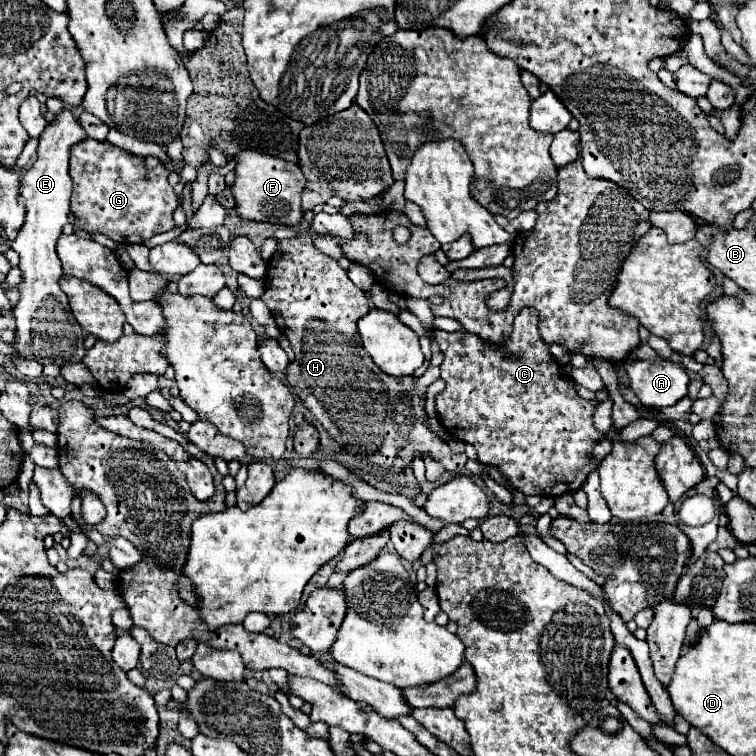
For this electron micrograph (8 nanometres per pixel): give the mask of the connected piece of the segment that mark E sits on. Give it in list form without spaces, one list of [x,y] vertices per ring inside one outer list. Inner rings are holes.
[[[63,108],[55,120],[51,120],[37,148],[37,162],[21,176],[19,204],[25,208],[25,224],[13,242],[13,250],[19,254],[19,268],[23,272],[25,286],[19,286],[19,302],[13,308],[17,320],[17,340],[13,348],[25,358],[37,360],[39,364],[75,364],[85,356],[83,336],[53,336],[53,326],[79,326],[75,320],[51,320],[51,310],[69,310],[65,292],[55,286],[61,276],[61,260],[57,256],[57,240],[63,234],[63,226],[69,222],[69,198],[71,198],[71,178],[69,178],[69,150],[73,144],[85,140],[87,134],[79,118]]]

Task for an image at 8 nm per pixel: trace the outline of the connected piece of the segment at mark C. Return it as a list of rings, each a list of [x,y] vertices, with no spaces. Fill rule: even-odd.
[[[537,322],[529,324],[529,332],[515,330],[501,344],[483,342],[477,334],[463,330],[433,330],[433,340],[445,356],[441,364],[445,390],[437,394],[435,406],[439,422],[451,438],[473,444],[481,464],[497,466],[505,478],[525,494],[561,496],[579,490],[589,472],[599,466],[593,450],[605,436],[599,434],[591,422],[595,402],[583,400],[575,390],[575,382],[561,372],[561,366],[557,366],[549,352],[549,344],[545,344],[537,332]]]

